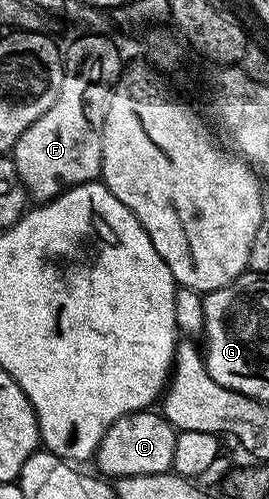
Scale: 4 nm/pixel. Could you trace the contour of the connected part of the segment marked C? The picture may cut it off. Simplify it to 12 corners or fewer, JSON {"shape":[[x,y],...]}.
{"shape":[[161,411],[121,416],[96,453],[106,478],[174,467]]}

